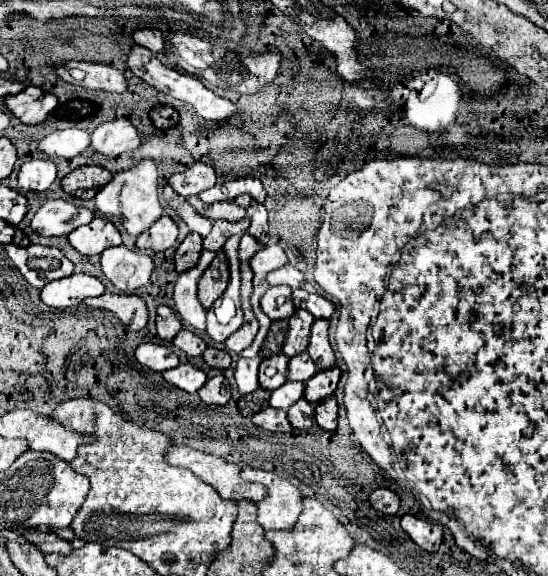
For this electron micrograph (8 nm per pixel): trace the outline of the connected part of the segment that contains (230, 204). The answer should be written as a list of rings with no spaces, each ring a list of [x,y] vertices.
[[[188,197],[188,203],[192,203],[192,207],[196,207],[196,211],[200,211],[200,215],[212,219],[212,221],[218,221],[218,219],[224,219],[224,221],[240,221],[246,217],[246,209],[236,205],[236,201],[218,201],[218,203],[212,203],[212,205],[206,205],[200,201],[200,197]]]

